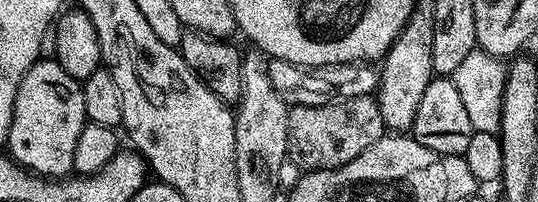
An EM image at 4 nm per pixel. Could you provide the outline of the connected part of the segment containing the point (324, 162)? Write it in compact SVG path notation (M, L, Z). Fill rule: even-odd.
M375 96L335 101L322 107L294 105L288 110L288 154L301 170L336 169L377 143L386 133L380 104Z

